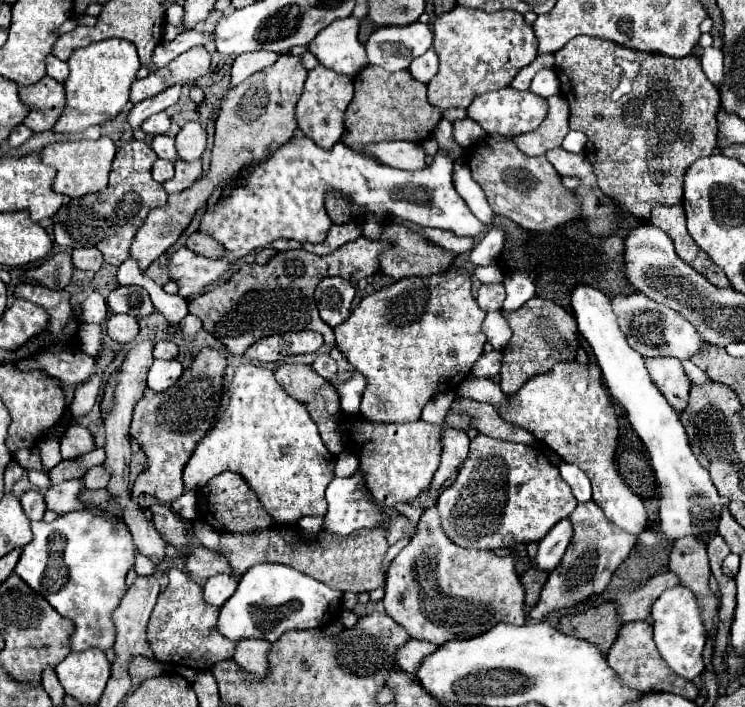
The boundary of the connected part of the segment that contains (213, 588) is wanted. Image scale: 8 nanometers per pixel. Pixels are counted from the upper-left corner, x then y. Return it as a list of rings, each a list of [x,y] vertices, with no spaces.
[[[215,575],[215,577],[209,577],[207,583],[203,585],[203,597],[209,605],[215,605],[215,607],[221,607],[237,589],[237,577],[233,575]]]

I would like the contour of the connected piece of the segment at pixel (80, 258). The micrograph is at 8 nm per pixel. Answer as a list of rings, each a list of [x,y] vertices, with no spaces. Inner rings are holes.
[[[73,249],[73,265],[81,271],[99,271],[103,265],[103,255],[99,249]]]

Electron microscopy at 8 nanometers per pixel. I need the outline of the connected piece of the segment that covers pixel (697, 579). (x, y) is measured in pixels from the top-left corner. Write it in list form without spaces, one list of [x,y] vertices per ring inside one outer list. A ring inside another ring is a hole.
[[[683,537],[673,543],[671,557],[669,557],[669,569],[679,575],[681,585],[693,589],[703,603],[703,615],[707,621],[707,633],[713,629],[715,613],[717,613],[717,599],[715,593],[709,589],[709,559],[707,559],[707,547],[699,537]]]

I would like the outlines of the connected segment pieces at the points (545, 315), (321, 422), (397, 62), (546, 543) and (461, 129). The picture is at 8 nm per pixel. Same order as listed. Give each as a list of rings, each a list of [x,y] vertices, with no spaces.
[[[533,297],[519,311],[501,309],[501,313],[505,315],[513,331],[511,341],[503,349],[503,363],[499,371],[499,377],[501,377],[499,385],[503,393],[515,393],[521,387],[521,383],[525,383],[529,377],[537,373],[547,373],[557,361],[575,359],[577,347],[579,347],[577,323],[565,309],[555,305],[553,301]]]
[[[279,365],[275,369],[275,379],[279,381],[279,385],[297,401],[301,401],[311,419],[317,423],[319,427],[319,433],[321,433],[321,439],[325,443],[325,447],[333,453],[333,455],[339,455],[343,451],[343,437],[341,437],[341,425],[339,425],[339,411],[341,411],[341,405],[339,405],[339,397],[337,397],[337,391],[335,387],[323,379],[321,375],[315,375],[313,367],[311,365]]]
[[[415,21],[403,27],[377,29],[365,49],[371,65],[387,71],[407,69],[415,57],[421,57],[433,43],[433,31],[427,23]]]
[[[563,519],[561,523],[557,523],[539,543],[537,549],[537,557],[535,557],[535,565],[539,571],[551,573],[555,571],[555,567],[561,563],[565,549],[569,545],[573,537],[573,527],[569,519]]]
[[[463,119],[457,125],[453,125],[453,137],[459,145],[473,145],[477,141],[483,139],[483,135],[487,135],[473,119]]]

